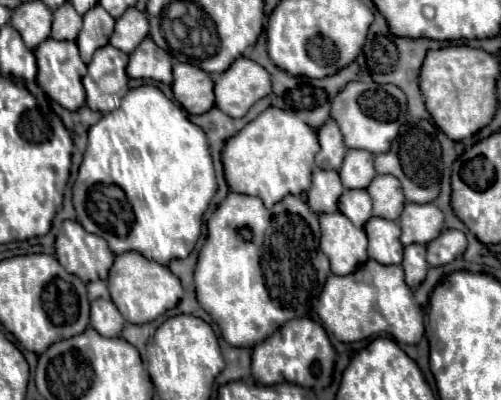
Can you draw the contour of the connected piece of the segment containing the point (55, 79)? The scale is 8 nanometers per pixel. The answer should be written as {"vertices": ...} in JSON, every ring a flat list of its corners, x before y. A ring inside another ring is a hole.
{"vertices":[[46,39,36,51,36,61,38,61,38,85,40,89,56,103,66,107,68,111,76,111,84,107,86,103,86,93,82,87,82,77,86,75,86,65,82,63,78,55,78,47,74,41,56,41,56,39]]}

